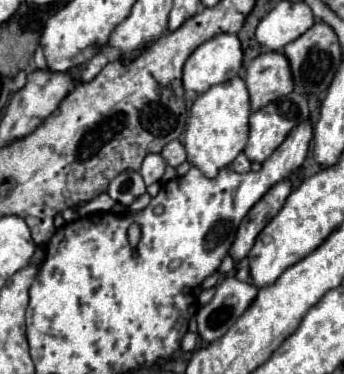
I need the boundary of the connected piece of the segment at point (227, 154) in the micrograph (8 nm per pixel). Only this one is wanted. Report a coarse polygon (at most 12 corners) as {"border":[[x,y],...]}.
{"border":[[242,78],[190,108],[190,166],[216,178],[246,148],[250,100]]}

